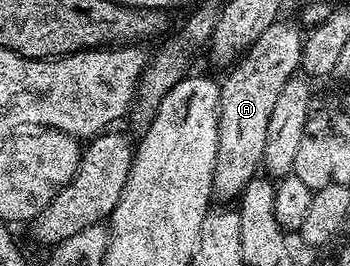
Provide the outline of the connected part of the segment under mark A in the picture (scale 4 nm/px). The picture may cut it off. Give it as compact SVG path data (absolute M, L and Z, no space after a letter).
M278 17L263 34L256 39L249 50L236 60L237 68L220 84L221 112L217 115L217 152L215 153L215 173L213 174L213 193L219 200L240 196L244 187L258 174L262 166L263 145L267 145L267 125L271 121L271 112L279 92L287 81L298 74L301 66L301 48L303 31L296 22Z

